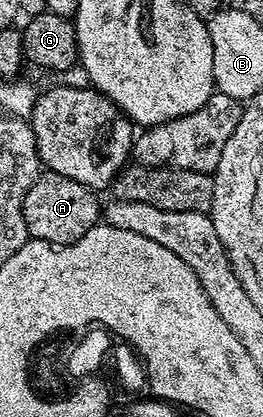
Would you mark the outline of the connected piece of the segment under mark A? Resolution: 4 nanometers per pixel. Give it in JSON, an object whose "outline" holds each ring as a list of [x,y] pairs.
{"outline":[[[40,171],[38,178],[29,186],[23,203],[23,217],[27,227],[27,235],[32,240],[44,240],[50,244],[72,244],[82,238],[86,232],[100,223],[101,200],[92,189],[86,188],[81,182],[73,182],[73,178],[65,178],[56,172]]]}

